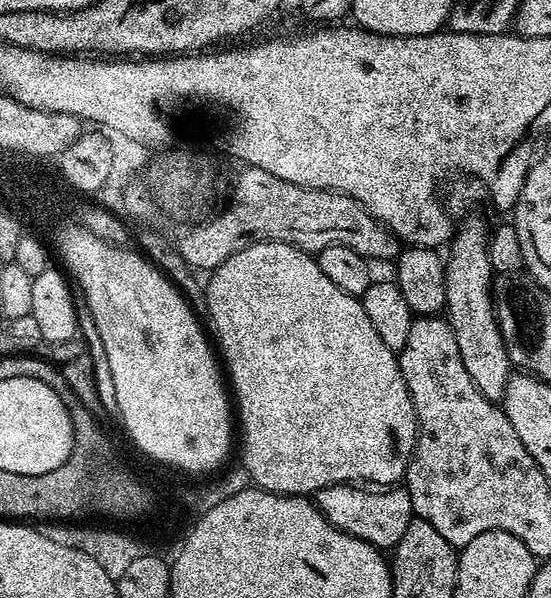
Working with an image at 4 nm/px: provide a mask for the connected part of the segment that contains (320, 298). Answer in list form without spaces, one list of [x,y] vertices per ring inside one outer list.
[[[263,240],[257,244],[238,250],[226,262],[211,269],[208,289],[204,292],[204,300],[208,303],[208,316],[212,319],[212,328],[216,331],[215,343],[218,352],[224,355],[223,367],[226,376],[232,379],[231,391],[234,393],[234,404],[240,407],[240,432],[244,435],[243,471],[255,487],[266,492],[277,492],[279,496],[311,497],[320,488],[331,484],[351,484],[367,482],[372,486],[396,486],[405,479],[408,461],[416,449],[418,425],[416,411],[412,405],[412,395],[400,373],[400,361],[397,353],[392,352],[378,338],[374,326],[370,326],[370,318],[366,318],[363,303],[357,297],[346,294],[326,274],[322,274],[319,259],[313,253],[303,252],[300,248],[290,246],[286,242]]]

